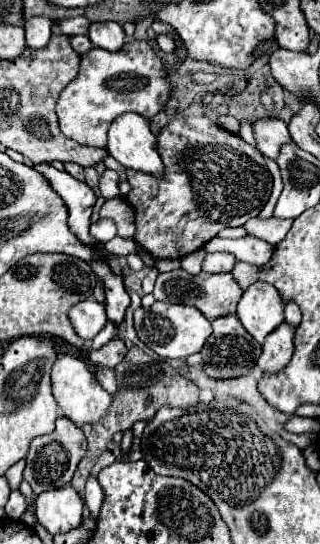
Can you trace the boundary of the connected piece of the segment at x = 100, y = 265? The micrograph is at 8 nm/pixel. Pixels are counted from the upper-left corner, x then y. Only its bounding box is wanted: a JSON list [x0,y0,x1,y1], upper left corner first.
[91,257,129,323]

